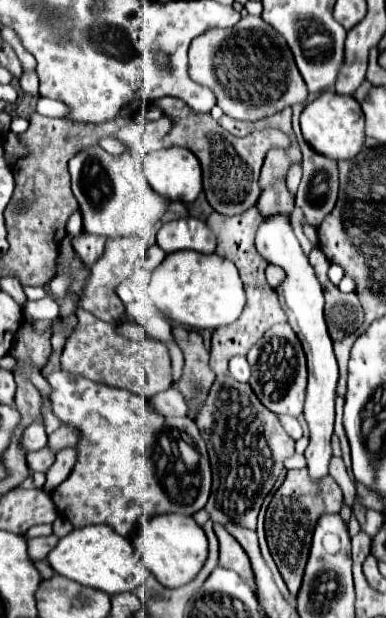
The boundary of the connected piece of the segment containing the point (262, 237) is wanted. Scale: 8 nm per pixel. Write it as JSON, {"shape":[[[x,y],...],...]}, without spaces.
{"shape":[[[275,215],[271,219],[265,219],[257,231],[255,249],[267,263],[279,265],[285,271],[285,279],[275,291],[279,295],[279,303],[287,315],[287,321],[297,333],[303,345],[303,351],[307,355],[309,385],[307,385],[307,399],[305,399],[303,413],[311,431],[311,441],[305,451],[305,457],[307,457],[309,473],[317,481],[327,475],[327,467],[331,459],[331,435],[333,435],[333,421],[335,421],[335,387],[339,379],[337,361],[333,355],[333,341],[327,333],[327,325],[323,319],[323,289],[315,277],[313,267],[309,265],[307,255],[303,253],[293,233],[293,225],[289,225],[289,217]]]}

